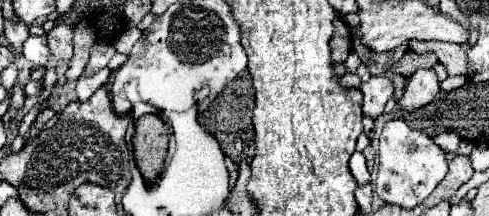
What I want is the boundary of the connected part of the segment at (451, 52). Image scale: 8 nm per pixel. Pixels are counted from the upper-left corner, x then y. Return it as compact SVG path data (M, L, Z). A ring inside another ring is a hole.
M410 40L408 42L410 50L416 54L424 54L424 52L434 52L438 56L438 60L446 66L448 76L456 76L456 74L466 74L468 66L466 66L466 52L468 52L468 44L448 44L448 42L438 42L438 40Z

